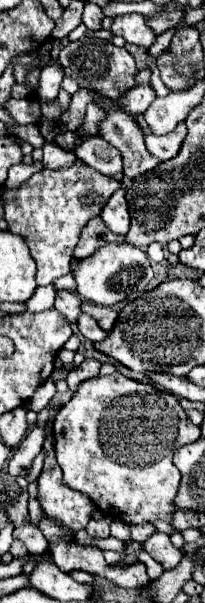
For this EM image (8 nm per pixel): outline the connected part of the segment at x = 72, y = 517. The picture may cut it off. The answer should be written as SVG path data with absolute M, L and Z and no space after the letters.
M47 436L43 442L43 452L45 452L45 464L43 472L37 480L39 488L39 504L43 512L61 522L65 528L71 530L83 530L87 522L91 520L91 512L97 510L91 498L87 494L75 492L63 484L63 472L55 460L55 446L53 446L53 436Z

